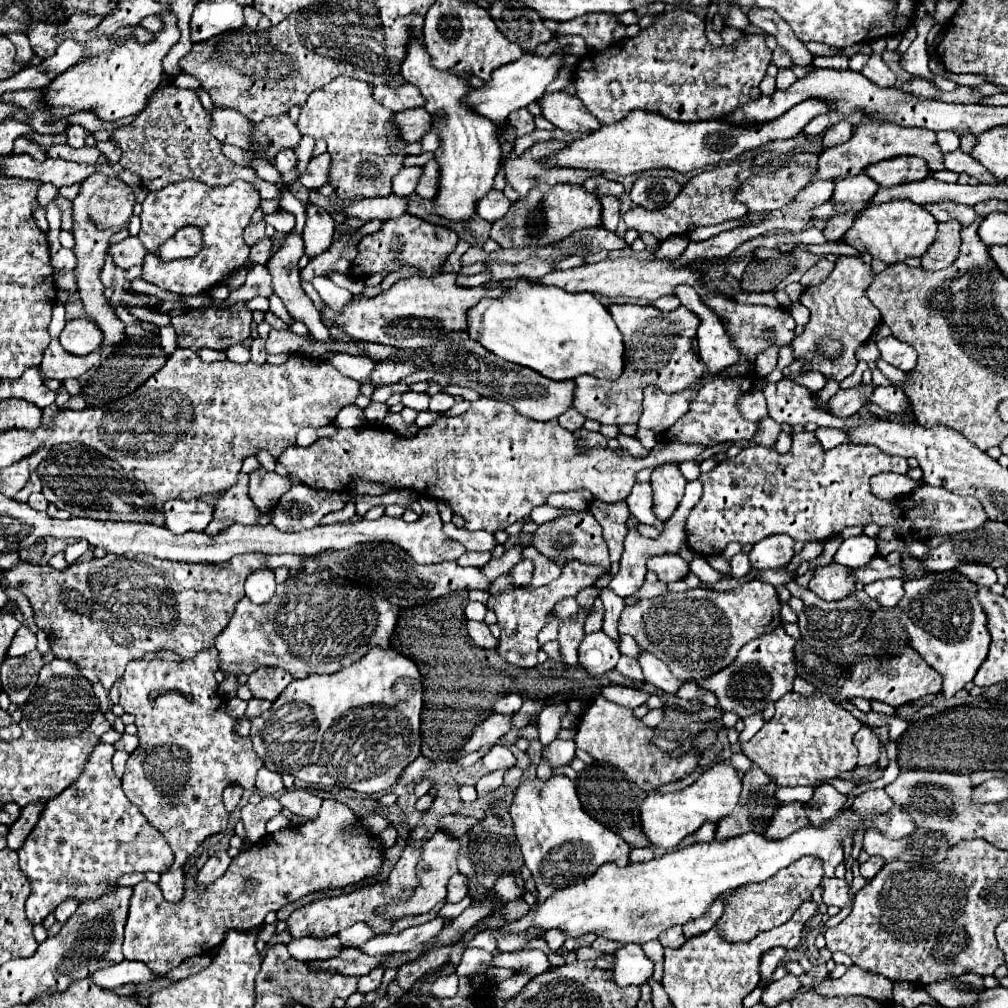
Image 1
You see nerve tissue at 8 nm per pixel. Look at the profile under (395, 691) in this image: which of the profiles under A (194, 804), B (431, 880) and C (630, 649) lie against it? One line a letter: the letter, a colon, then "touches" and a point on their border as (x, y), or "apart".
A: touches (256, 752)
B: apart
C: apart

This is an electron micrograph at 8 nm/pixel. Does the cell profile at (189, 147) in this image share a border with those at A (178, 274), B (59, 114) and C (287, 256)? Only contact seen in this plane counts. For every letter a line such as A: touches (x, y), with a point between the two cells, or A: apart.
A: touches (210, 185)
B: touches (148, 101)
C: apart

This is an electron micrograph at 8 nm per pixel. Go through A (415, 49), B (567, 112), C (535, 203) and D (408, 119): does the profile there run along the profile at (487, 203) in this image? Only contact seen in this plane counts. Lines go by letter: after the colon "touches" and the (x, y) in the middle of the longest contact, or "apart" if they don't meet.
A: touches (481, 198)
B: apart
C: touches (504, 215)
D: apart

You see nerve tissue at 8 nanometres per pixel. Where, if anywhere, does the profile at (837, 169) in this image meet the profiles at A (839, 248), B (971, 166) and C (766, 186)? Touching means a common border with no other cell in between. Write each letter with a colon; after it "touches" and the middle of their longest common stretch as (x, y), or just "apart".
A: apart
B: touches (942, 161)
C: touches (816, 169)

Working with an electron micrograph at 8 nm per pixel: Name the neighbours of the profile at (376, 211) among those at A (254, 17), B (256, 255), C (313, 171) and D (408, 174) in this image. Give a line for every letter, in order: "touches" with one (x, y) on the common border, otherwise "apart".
A: apart
B: apart
C: apart
D: touches (398, 195)

